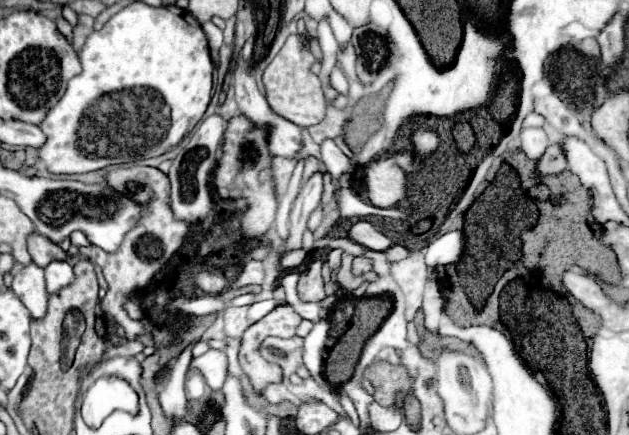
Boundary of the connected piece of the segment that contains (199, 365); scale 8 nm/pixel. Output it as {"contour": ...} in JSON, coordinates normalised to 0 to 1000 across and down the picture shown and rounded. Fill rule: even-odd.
{"contour":[[[332,800],[326,814],[304,828],[300,851],[316,851],[323,860],[326,878],[339,897],[348,897],[355,887],[358,860],[361,860],[361,818],[351,805]]]}

